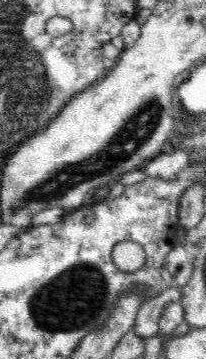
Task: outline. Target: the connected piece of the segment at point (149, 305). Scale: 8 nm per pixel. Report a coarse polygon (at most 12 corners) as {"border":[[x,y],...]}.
{"border":[[173,284],[145,300],[131,331],[143,339],[159,333],[167,302],[179,302]]}

